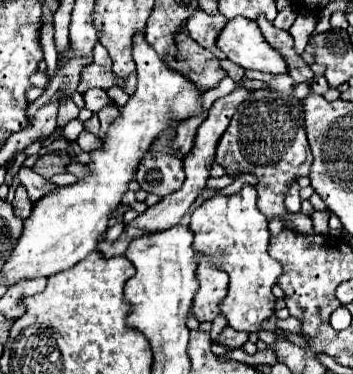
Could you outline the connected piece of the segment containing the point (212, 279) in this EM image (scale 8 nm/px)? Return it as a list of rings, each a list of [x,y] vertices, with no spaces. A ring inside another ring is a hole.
[[[197,257],[197,297],[193,297],[193,315],[199,323],[219,317],[219,303],[227,293],[229,277],[225,271],[213,269],[207,257]]]

